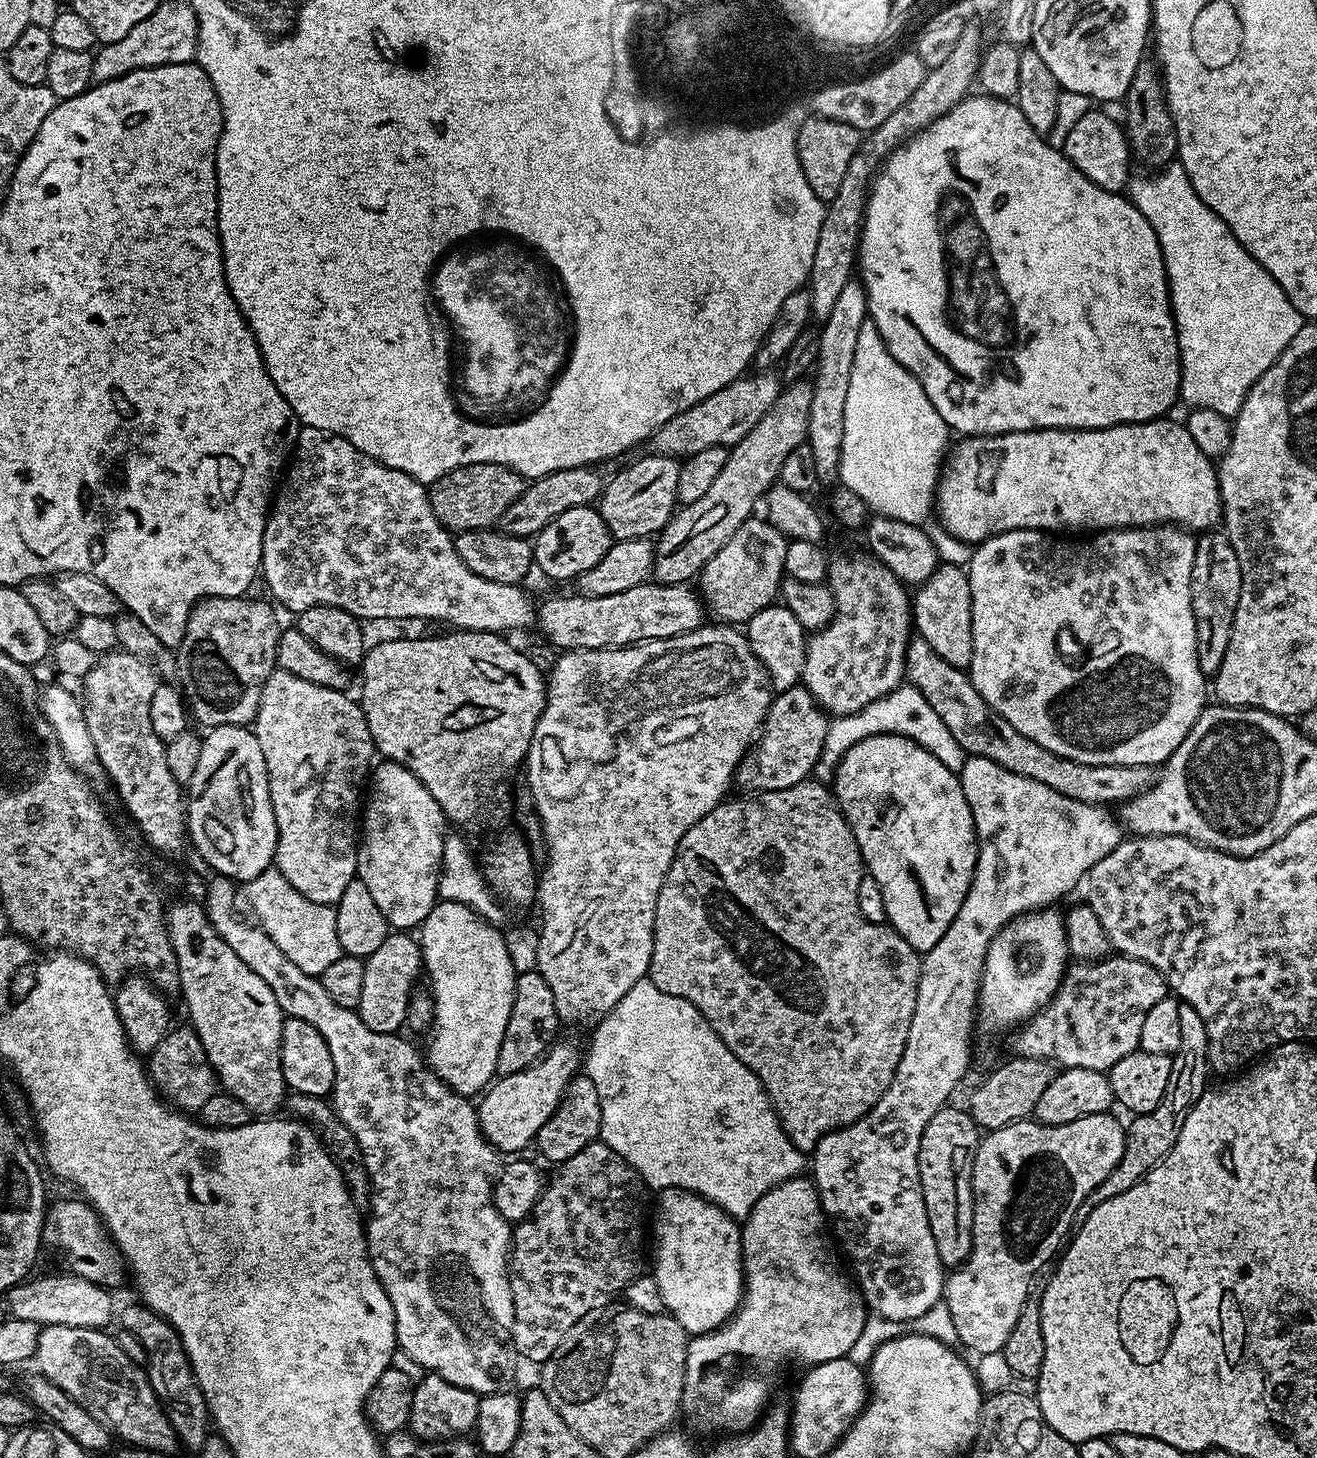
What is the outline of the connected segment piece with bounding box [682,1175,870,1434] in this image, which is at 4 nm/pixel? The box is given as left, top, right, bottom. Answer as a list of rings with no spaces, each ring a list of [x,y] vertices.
[[[803,1175],[793,1176],[791,1180],[782,1182],[778,1186],[771,1188],[743,1217],[740,1229],[740,1257],[744,1259],[744,1296],[740,1300],[740,1307],[733,1314],[732,1319],[713,1332],[704,1332],[700,1336],[692,1336],[688,1342],[688,1353],[686,1354],[686,1370],[684,1371],[684,1402],[682,1405],[685,1413],[692,1415],[692,1420],[704,1432],[724,1432],[722,1434],[739,1434],[755,1425],[758,1417],[769,1407],[768,1399],[772,1396],[772,1380],[768,1376],[776,1376],[780,1372],[783,1364],[788,1364],[791,1360],[797,1360],[803,1366],[813,1364],[825,1364],[834,1358],[847,1356],[848,1351],[854,1342],[861,1337],[862,1328],[870,1315],[870,1309],[864,1303],[864,1297],[860,1294],[860,1289],[850,1279],[849,1273],[844,1272],[836,1265],[836,1256],[832,1253],[832,1248],[828,1245],[828,1240],[824,1237],[826,1232],[826,1217],[820,1199],[816,1193],[816,1186],[811,1179]]]

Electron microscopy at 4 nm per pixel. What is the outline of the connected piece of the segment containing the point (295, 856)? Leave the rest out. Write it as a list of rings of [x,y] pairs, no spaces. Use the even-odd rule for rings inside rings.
[[[277,670],[270,674],[270,678],[266,678],[266,686],[262,690],[258,714],[254,721],[254,731],[258,738],[258,746],[262,746],[262,758],[266,758],[270,802],[274,806],[274,818],[278,826],[278,842],[276,843],[274,867],[282,873],[286,878],[286,882],[290,882],[290,886],[294,886],[294,890],[298,890],[298,894],[310,898],[310,902],[331,904],[333,906],[342,898],[346,886],[350,886],[350,882],[357,879],[356,849],[358,847],[358,817],[362,812],[362,789],[369,779],[370,769],[374,764],[374,759],[372,760],[372,756],[374,757],[374,745],[370,734],[370,726],[366,726],[363,707],[353,697],[352,701],[348,695],[347,691],[339,692],[333,688],[318,686],[314,682],[306,682],[306,678],[298,678],[289,672]]]

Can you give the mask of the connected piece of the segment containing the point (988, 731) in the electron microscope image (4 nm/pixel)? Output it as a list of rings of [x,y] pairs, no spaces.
[[[909,639],[904,674],[907,683],[918,689],[922,698],[926,698],[937,712],[938,718],[946,722],[946,730],[954,734],[954,742],[958,742],[968,756],[990,758],[990,762],[998,762],[998,766],[1022,778],[1034,778],[1034,782],[1042,782],[1042,786],[1050,786],[1050,790],[1058,790],[1058,794],[1066,794],[1066,798],[1074,798],[1083,804],[1119,806],[1152,784],[1153,765],[1106,766],[1074,762],[1038,746],[1038,742],[1030,742],[1030,738],[1018,734],[1018,730],[990,707],[978,690],[974,690],[971,675],[965,669],[950,666],[950,662],[938,658],[938,654],[930,650],[930,642]]]

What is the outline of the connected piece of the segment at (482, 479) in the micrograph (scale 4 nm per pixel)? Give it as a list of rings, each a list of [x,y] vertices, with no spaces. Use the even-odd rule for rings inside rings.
[[[482,462],[481,464],[458,466],[454,470],[442,474],[442,478],[438,478],[430,485],[430,499],[434,514],[443,528],[447,528],[453,534],[476,532],[479,528],[492,528],[499,525],[502,514],[506,514],[507,508],[524,493],[525,487],[525,477],[519,476],[514,469],[494,462]]]

